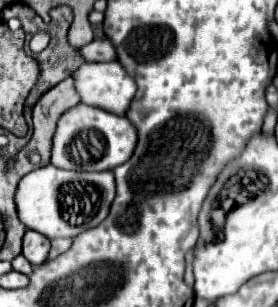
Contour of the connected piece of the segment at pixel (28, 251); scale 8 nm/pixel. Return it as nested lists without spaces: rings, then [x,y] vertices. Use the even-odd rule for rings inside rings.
[[[26,231],[24,235],[24,243],[22,243],[22,255],[32,263],[32,265],[40,265],[46,261],[50,251],[50,239],[40,235],[38,231]]]

